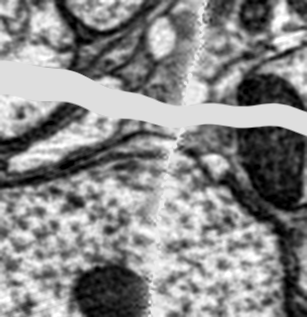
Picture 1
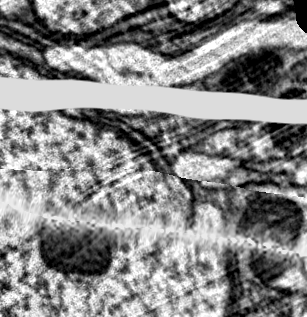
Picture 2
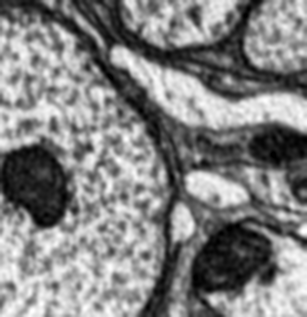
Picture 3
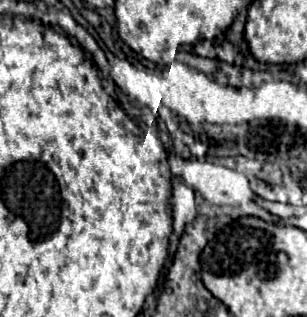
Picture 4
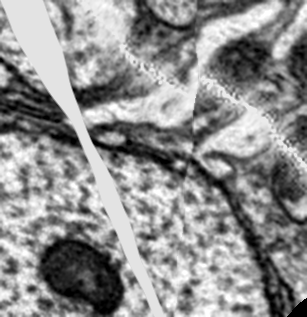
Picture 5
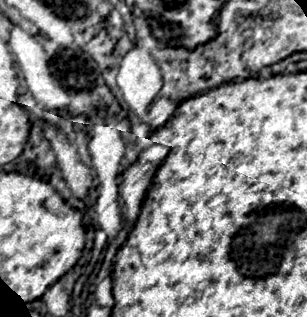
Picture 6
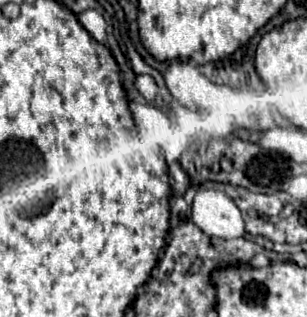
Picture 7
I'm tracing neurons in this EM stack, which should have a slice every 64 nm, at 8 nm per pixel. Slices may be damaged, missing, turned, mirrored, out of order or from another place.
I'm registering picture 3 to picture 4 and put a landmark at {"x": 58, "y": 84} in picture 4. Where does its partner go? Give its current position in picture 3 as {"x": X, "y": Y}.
{"x": 60, "y": 74}

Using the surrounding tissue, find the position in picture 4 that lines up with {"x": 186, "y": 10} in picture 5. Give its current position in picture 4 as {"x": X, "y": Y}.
{"x": 276, "y": 49}

